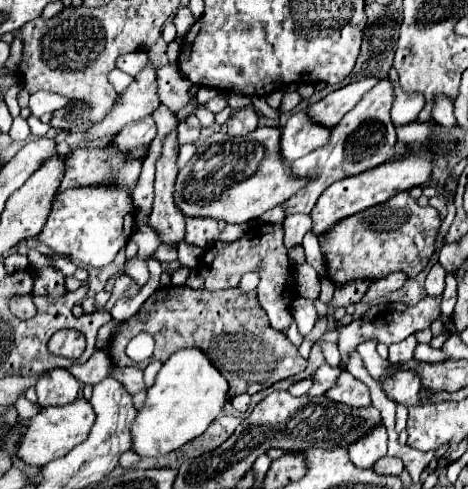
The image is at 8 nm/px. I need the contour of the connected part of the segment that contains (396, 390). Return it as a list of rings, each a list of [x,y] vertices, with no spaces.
[[[402,370],[394,378],[384,382],[384,392],[388,394],[388,398],[396,402],[404,406],[412,406],[412,404],[418,404],[420,386],[422,386],[420,376],[414,370]]]

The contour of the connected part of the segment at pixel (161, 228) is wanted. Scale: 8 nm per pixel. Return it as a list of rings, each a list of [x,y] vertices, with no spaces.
[[[176,130],[166,136],[162,156],[156,164],[154,182],[154,204],[152,204],[152,226],[160,232],[162,244],[176,246],[184,238],[184,214],[174,202],[176,182]]]

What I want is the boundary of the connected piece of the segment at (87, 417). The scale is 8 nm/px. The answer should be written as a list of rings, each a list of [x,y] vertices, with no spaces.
[[[76,398],[76,402],[64,404],[64,406],[48,406],[42,408],[34,418],[28,420],[22,444],[18,448],[18,456],[26,462],[26,464],[34,464],[34,466],[44,466],[50,460],[56,460],[64,454],[68,454],[72,448],[76,448],[78,444],[82,444],[88,434],[92,424],[96,422],[96,412],[92,410],[90,402],[84,398]]]

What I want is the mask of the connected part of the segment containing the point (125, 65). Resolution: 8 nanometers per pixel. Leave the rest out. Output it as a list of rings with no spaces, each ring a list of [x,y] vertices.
[[[140,50],[134,54],[124,54],[124,58],[120,58],[120,62],[118,62],[118,68],[130,76],[136,76],[138,70],[146,68],[144,64],[148,64],[148,62],[150,62],[148,54],[144,50]]]

